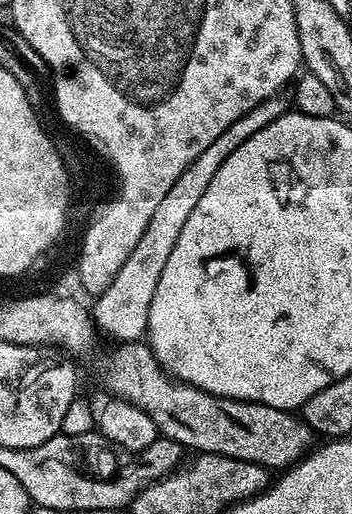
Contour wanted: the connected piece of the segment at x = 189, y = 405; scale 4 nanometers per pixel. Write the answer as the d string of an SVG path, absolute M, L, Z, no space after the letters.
M147 341L122 342L108 358L104 386L113 399L129 402L154 420L157 431L178 445L201 454L221 454L280 472L313 449L314 432L295 413L257 402L219 398L167 373L152 356Z

